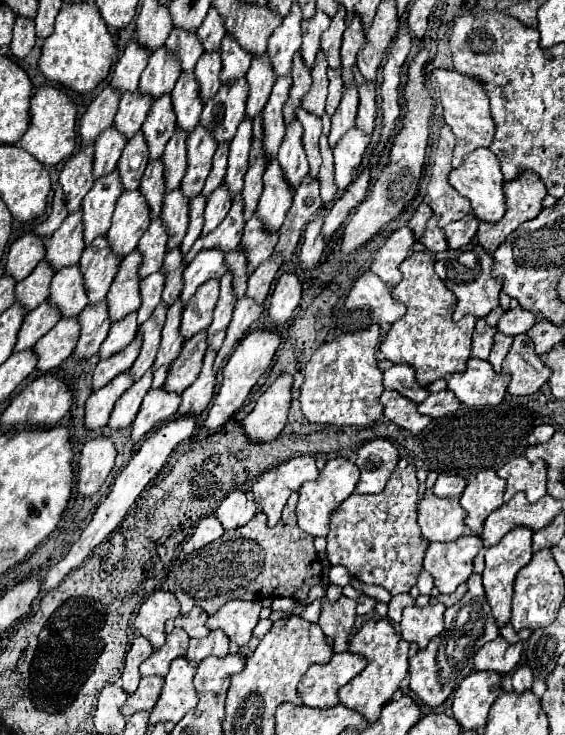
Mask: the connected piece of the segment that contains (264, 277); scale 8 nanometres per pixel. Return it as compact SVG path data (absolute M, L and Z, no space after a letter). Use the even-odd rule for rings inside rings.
M271 256L267 258L263 264L259 264L259 268L249 276L249 282L247 282L247 296L253 298L257 304L263 304L267 294L269 294L269 288L271 288L271 282L277 274L277 270L281 268L281 258L279 256Z

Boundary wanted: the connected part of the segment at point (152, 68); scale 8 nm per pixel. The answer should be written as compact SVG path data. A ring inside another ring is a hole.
M159 48L149 58L147 68L141 74L139 92L151 96L153 100L159 100L163 94L169 94L173 90L173 84L179 78L179 64L173 56L165 52L165 48Z

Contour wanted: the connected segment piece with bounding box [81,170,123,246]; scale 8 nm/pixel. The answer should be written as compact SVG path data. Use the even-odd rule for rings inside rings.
M117 170L93 184L89 194L83 198L83 234L85 246L89 246L97 236L105 236L111 226L111 216L117 198L123 194Z

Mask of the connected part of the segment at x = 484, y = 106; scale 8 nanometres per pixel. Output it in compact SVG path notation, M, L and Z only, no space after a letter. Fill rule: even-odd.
M439 68L439 70L433 70L433 76L439 86L443 118L451 126L453 134L457 136L457 146L453 152L453 168L459 168L463 164L463 158L469 152L473 152L481 146L487 148L493 142L495 124L493 124L491 110L489 110L489 96L485 92L485 86L479 80L473 80L471 76L461 76L461 72L457 72L457 70Z

